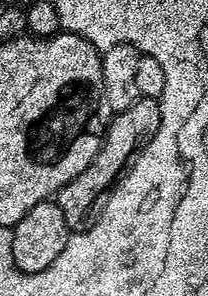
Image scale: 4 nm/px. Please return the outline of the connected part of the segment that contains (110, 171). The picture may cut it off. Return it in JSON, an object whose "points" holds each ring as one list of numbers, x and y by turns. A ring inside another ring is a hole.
{"points":[[147,95,140,96,139,101,133,103,133,107,112,116,111,123,107,126,107,134,103,136,103,142,93,163,89,167,85,167,85,171,81,171,81,175,77,175,77,179,73,179,58,191,57,200,71,233,86,231,87,226,93,220,92,214,87,214,91,209,91,204,95,200,98,202,118,182,121,174,128,168,129,162,136,156,140,146,150,141,160,127,159,101,156,98,147,97]]}

